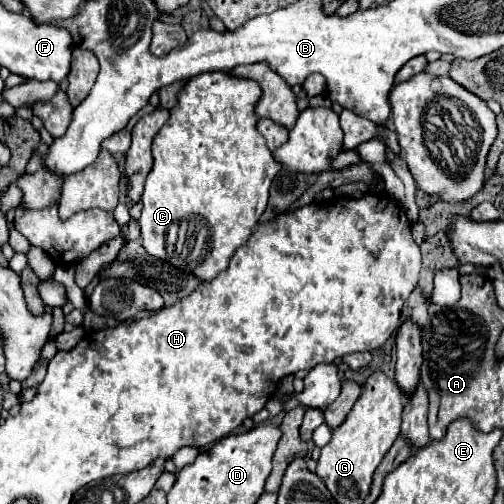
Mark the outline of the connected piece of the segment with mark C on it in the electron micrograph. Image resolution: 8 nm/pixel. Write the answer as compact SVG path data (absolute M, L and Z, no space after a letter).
M204 72L196 78L190 78L182 90L178 92L178 104L174 108L170 108L170 118L168 122L162 126L162 130L158 132L158 136L154 138L152 142L152 156L154 156L154 166L150 170L150 174L146 176L146 182L144 182L144 192L142 192L142 216L140 216L140 230L142 230L142 240L144 240L144 248L148 250L148 254L152 256L158 256L166 262L172 262L174 266L180 266L182 270L192 270L192 274L196 274L200 280L208 282L212 280L216 274L220 274L222 270L228 268L228 262L234 254L234 250L238 246L242 246L248 236L252 234L254 226L258 224L258 218L262 216L264 208L266 208L266 202L268 202L268 190L270 190L270 184L274 180L274 176L278 174L278 170L282 168L272 152L268 150L264 138L258 134L256 130L256 122L258 122L258 116L256 116L256 104L260 100L260 86L250 80L250 78L236 78L228 72Z

